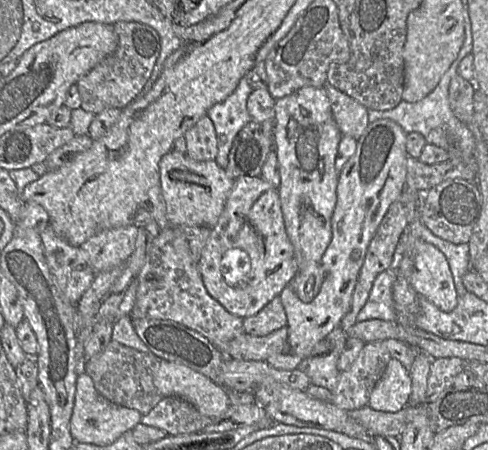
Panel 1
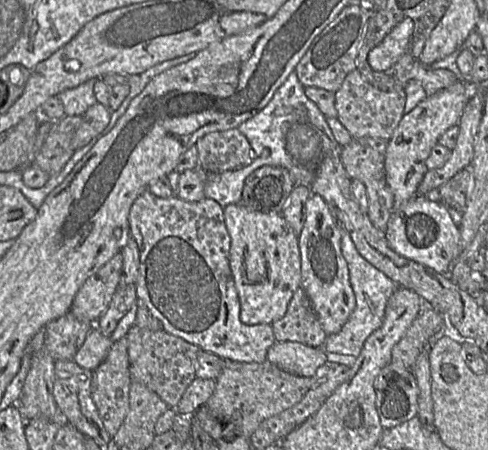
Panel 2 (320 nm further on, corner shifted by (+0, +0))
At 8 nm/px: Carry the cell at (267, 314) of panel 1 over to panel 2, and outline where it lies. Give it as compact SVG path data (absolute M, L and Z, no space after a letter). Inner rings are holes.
M302 287L294 292L285 315L271 326L276 342L293 341L322 348L327 337Z

